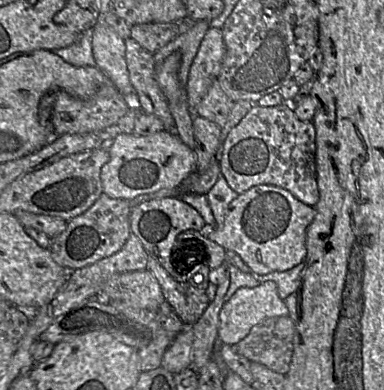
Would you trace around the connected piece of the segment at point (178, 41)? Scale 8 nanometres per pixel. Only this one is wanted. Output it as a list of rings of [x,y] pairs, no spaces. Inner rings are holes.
[[[198,21],[186,33],[176,37],[153,53],[156,64],[161,64],[166,57],[174,52],[180,52],[182,61],[179,70],[179,79],[180,82],[185,85],[190,66],[198,51],[199,45],[210,27],[209,21]]]

